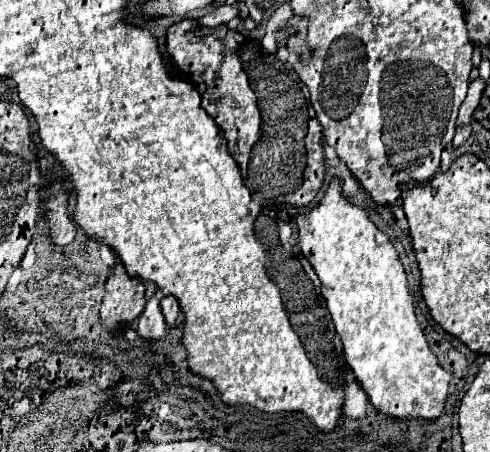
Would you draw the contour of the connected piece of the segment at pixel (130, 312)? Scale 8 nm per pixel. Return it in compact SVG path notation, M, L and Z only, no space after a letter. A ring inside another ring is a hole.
M115 258L115 266L105 284L101 320L107 330L115 332L121 324L133 322L145 308L145 284L139 276L129 276Z

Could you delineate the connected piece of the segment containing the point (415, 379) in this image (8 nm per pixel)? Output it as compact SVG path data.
M331 178L323 200L307 214L297 214L295 222L299 228L297 244L321 280L321 294L341 338L345 360L351 366L357 382L367 392L369 402L379 412L395 418L437 418L445 408L451 376L437 364L435 354L429 350L425 334L415 318L405 270L389 236L371 222L361 206L353 204L343 194L343 182L339 178Z

